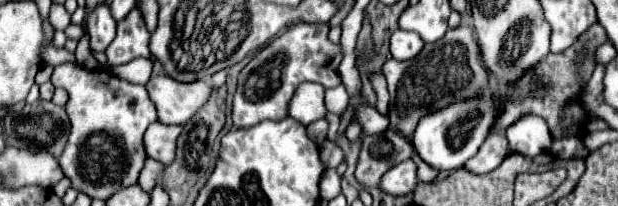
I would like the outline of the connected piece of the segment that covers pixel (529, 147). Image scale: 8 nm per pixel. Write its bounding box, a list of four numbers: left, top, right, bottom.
[507,116,551,158]

